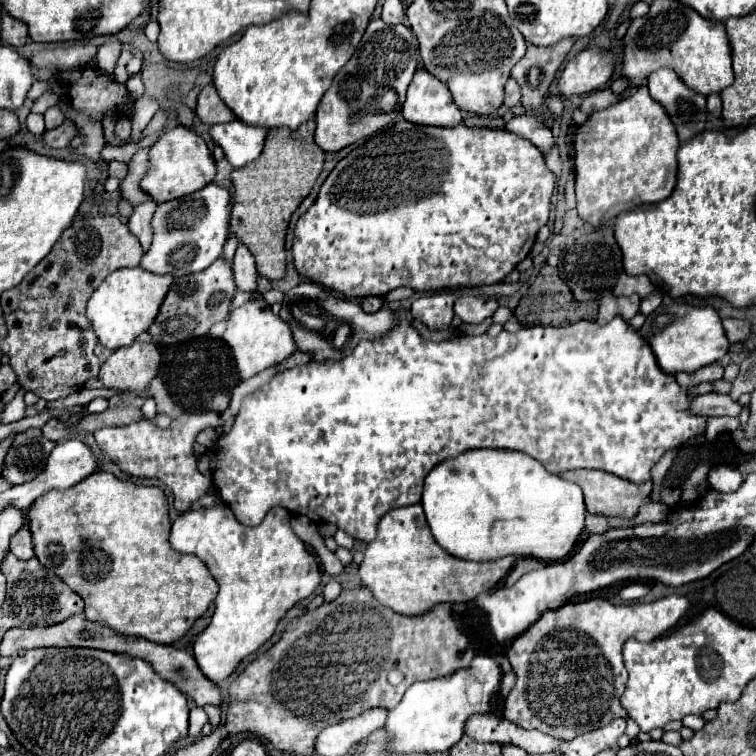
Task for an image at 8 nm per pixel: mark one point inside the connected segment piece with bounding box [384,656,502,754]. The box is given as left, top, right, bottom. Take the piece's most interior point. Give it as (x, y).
(430, 718)

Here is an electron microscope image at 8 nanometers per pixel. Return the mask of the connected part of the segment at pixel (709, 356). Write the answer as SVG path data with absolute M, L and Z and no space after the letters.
M660 306L660 310L654 310L646 316L646 322L638 332L650 344L658 366L668 374L696 372L708 364L718 362L728 352L728 338L724 334L722 320L710 306Z

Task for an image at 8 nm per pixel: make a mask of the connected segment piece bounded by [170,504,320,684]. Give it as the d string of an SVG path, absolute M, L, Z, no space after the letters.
M218 504L208 510L190 510L186 514L180 514L172 522L170 546L178 552L194 554L202 562L206 562L208 570L220 586L214 598L214 614L210 618L210 624L194 642L194 658L202 674L216 684L226 680L246 656L256 652L274 634L278 620L284 616L288 608L292 608L298 600L310 596L320 584L316 558L306 550L304 542L292 532L290 512L280 506L272 508L262 520L262 524L250 528L240 524L226 504Z

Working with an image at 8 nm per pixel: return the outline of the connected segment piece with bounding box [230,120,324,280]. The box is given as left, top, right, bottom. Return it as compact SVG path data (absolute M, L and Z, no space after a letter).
M308 120L294 132L288 128L270 130L260 158L230 174L234 188L234 206L230 214L230 230L252 252L256 270L268 280L278 280L286 270L284 238L292 212L308 196L324 166L324 150L314 142L316 122Z

